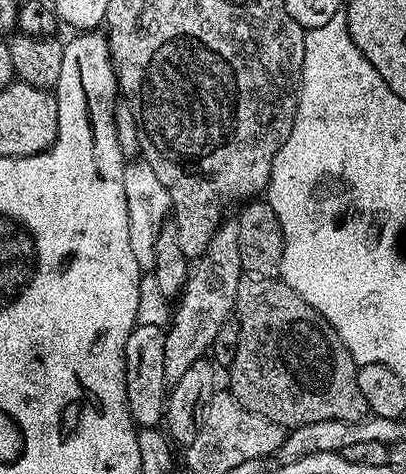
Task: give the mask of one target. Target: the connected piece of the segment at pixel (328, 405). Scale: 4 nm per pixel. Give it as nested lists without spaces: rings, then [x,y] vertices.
[[[240,276],[234,316],[239,318],[241,343],[237,343],[237,359],[229,370],[229,392],[250,413],[269,418],[273,423],[290,431],[305,427],[305,423],[321,423],[329,419],[360,421],[368,416],[365,395],[357,387],[357,366],[353,355],[341,343],[341,335],[293,287],[274,277]]]

